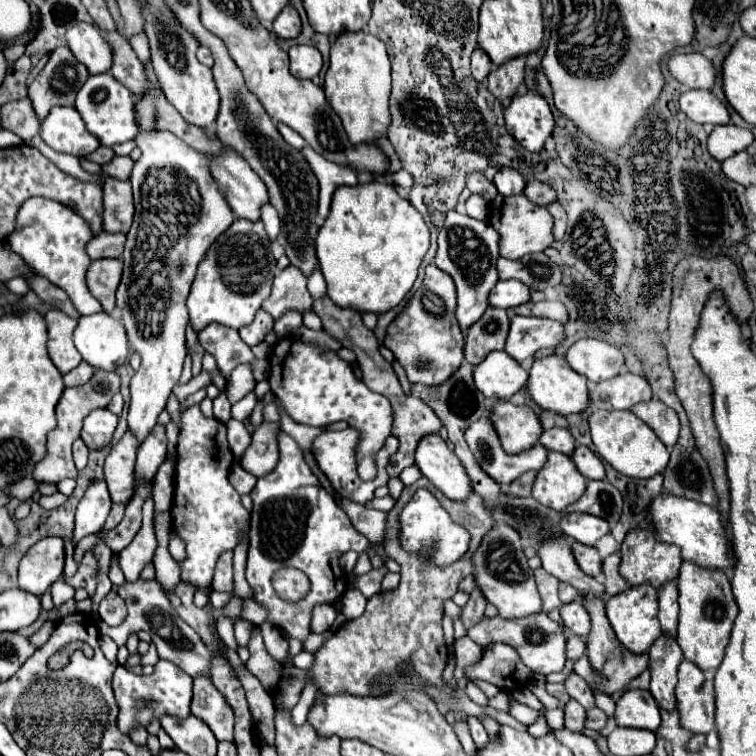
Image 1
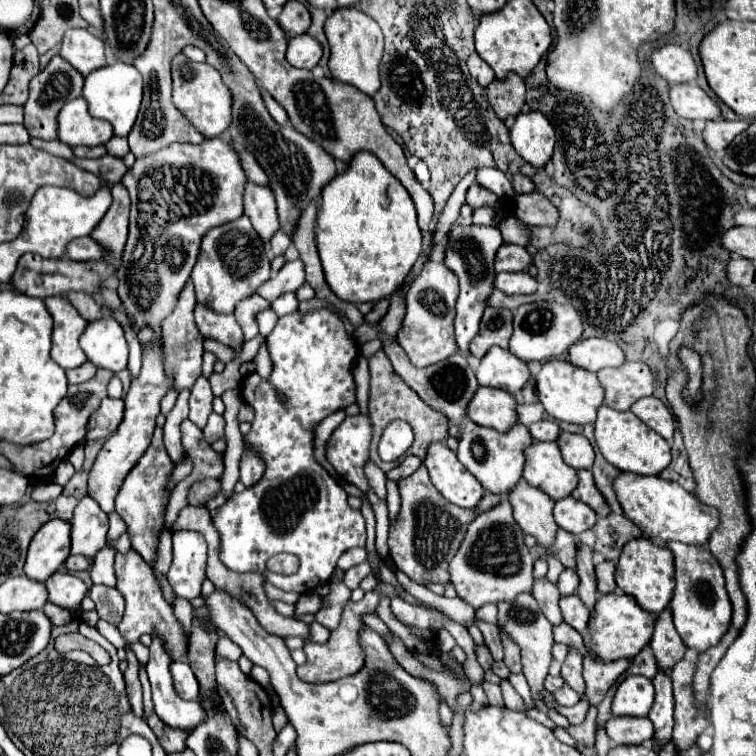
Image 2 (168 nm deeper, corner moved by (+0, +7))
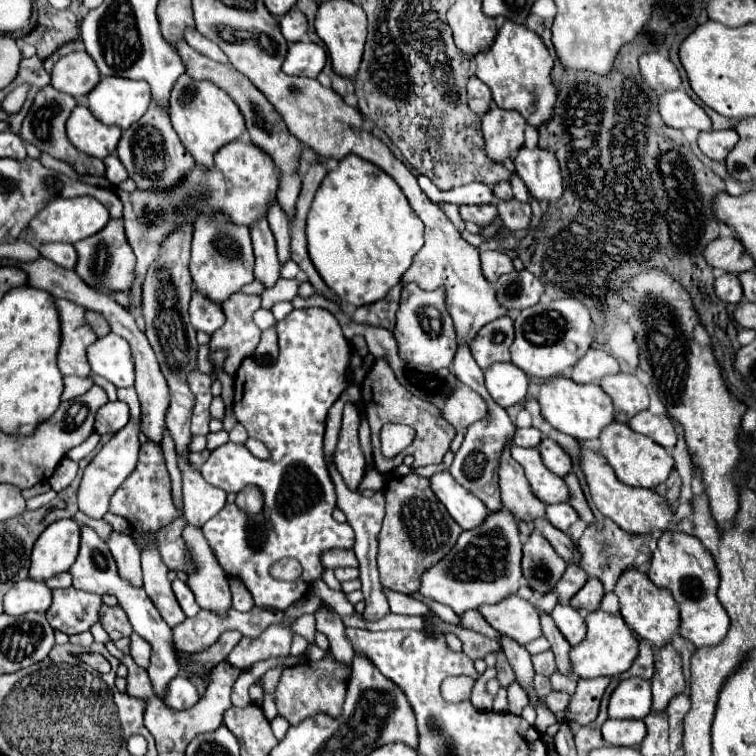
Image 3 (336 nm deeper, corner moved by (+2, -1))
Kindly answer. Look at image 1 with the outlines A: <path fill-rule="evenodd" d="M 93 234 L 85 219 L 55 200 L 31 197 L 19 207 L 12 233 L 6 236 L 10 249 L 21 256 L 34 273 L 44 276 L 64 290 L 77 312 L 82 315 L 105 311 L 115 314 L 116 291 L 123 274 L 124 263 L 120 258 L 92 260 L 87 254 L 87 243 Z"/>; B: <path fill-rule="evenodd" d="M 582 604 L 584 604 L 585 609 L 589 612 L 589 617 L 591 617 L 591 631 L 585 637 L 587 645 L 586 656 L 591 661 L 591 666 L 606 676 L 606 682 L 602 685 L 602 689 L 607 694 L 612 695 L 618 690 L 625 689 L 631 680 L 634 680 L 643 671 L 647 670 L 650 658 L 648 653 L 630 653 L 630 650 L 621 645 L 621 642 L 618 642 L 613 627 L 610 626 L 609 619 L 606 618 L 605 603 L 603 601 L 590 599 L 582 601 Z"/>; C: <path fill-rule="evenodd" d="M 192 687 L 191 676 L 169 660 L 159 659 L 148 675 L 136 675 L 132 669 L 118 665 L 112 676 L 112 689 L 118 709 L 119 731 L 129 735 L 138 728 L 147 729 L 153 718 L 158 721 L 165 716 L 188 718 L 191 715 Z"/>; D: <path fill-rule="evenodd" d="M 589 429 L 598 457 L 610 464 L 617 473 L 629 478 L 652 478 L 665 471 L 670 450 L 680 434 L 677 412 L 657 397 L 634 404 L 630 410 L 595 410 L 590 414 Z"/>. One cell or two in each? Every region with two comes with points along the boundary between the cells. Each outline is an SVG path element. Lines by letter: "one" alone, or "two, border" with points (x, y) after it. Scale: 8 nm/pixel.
A: two, border (92, 261), (86, 269), (85, 285), (100, 303), (102, 310)
B: one
C: one
D: two, border (629, 411), (642, 419), (669, 451)

